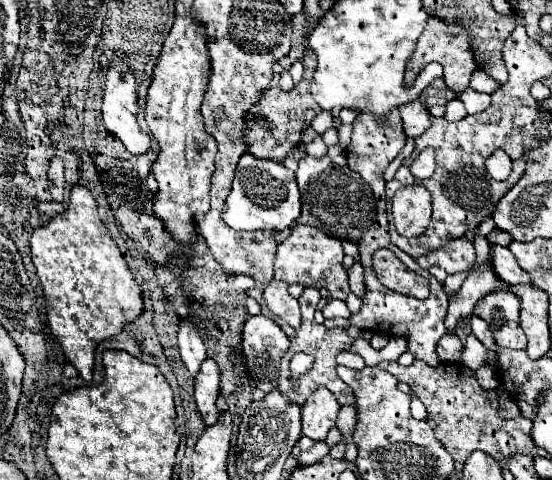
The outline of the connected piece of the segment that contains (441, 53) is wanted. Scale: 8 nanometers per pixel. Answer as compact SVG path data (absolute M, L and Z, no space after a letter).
M431 17L429 21L427 21L427 25L425 25L425 31L421 33L421 37L419 37L419 41L417 41L417 47L415 47L415 51L413 51L413 55L411 55L411 59L407 61L407 73L405 73L405 81L403 81L403 85L405 87L411 87L413 85L413 81L415 81L415 75L423 69L423 65L427 65L427 63L431 63L431 61L441 61L441 65L443 65L443 69L445 69L445 83L447 83L447 87L451 89L451 91L455 91L457 95L469 85L469 77L471 77L471 73L475 71L475 61L473 61L473 55L471 55L471 47L469 47L469 37L467 37L467 29L463 29L459 35L449 35L449 31L447 31L447 25L439 19L439 17Z

